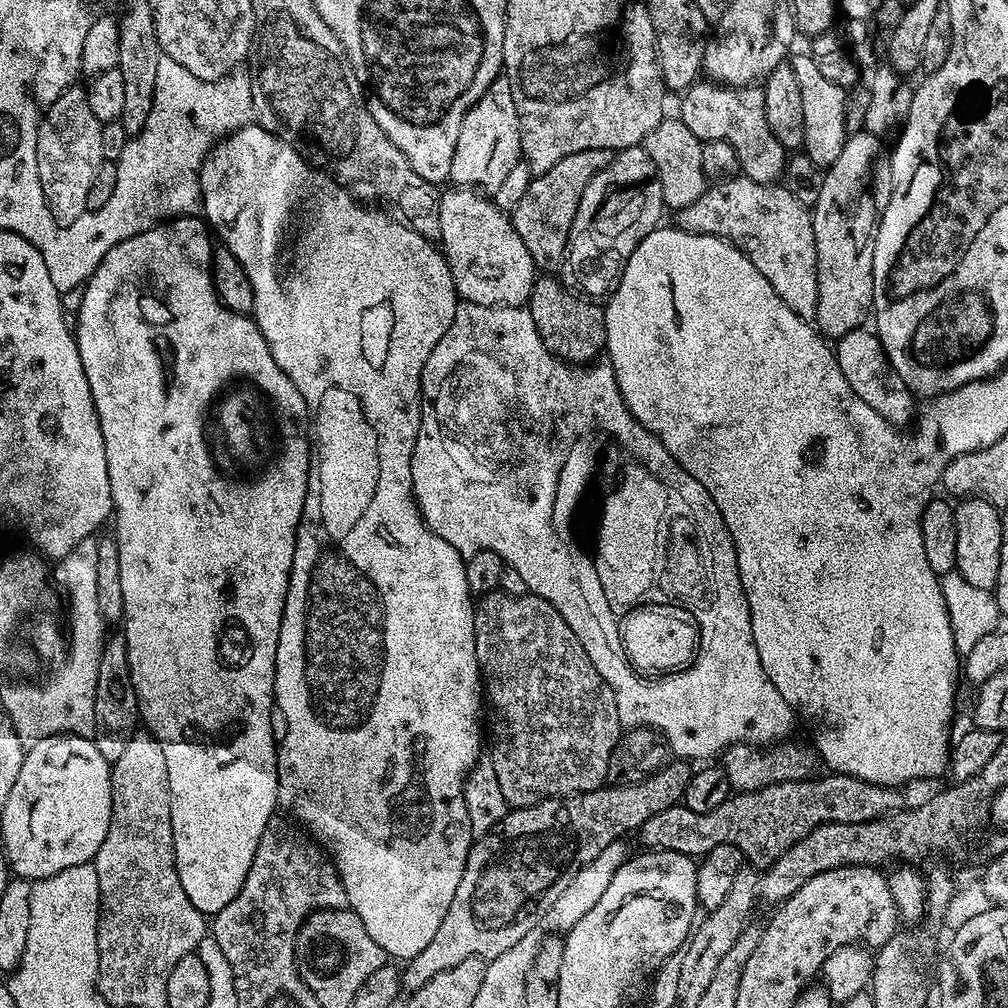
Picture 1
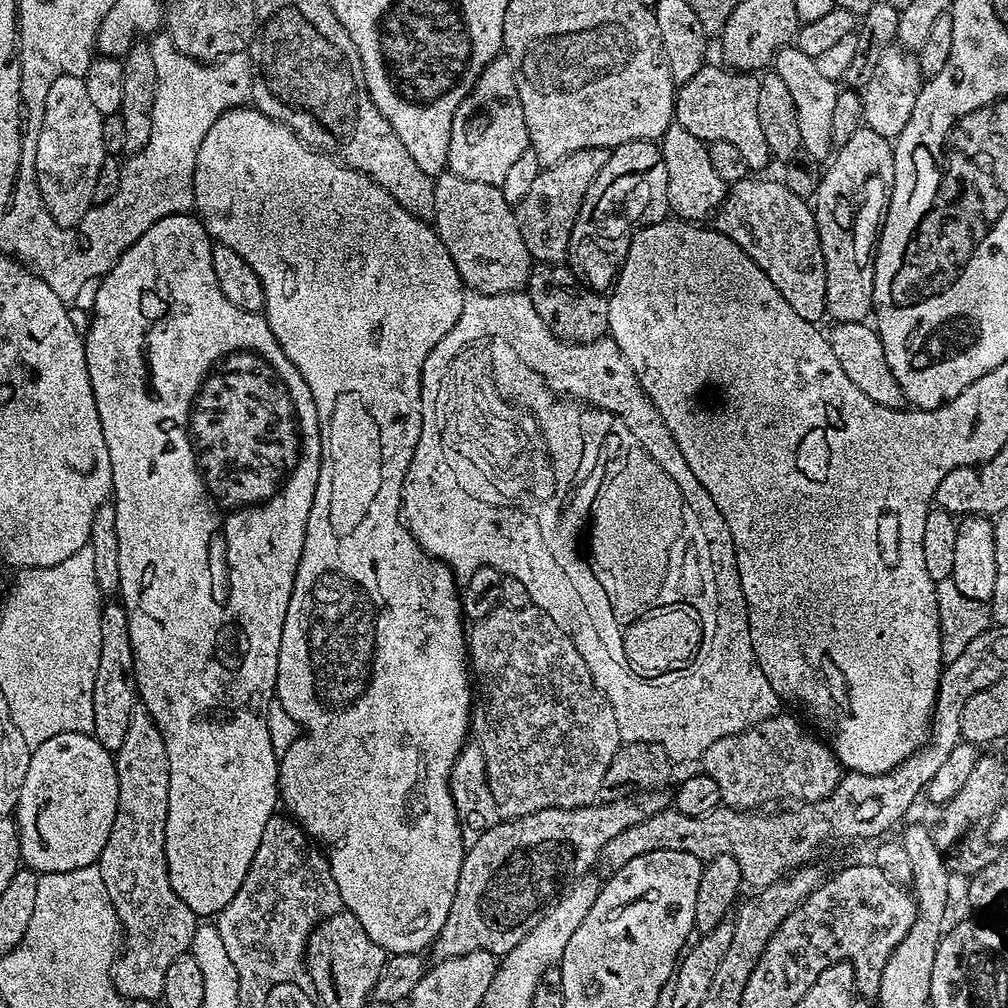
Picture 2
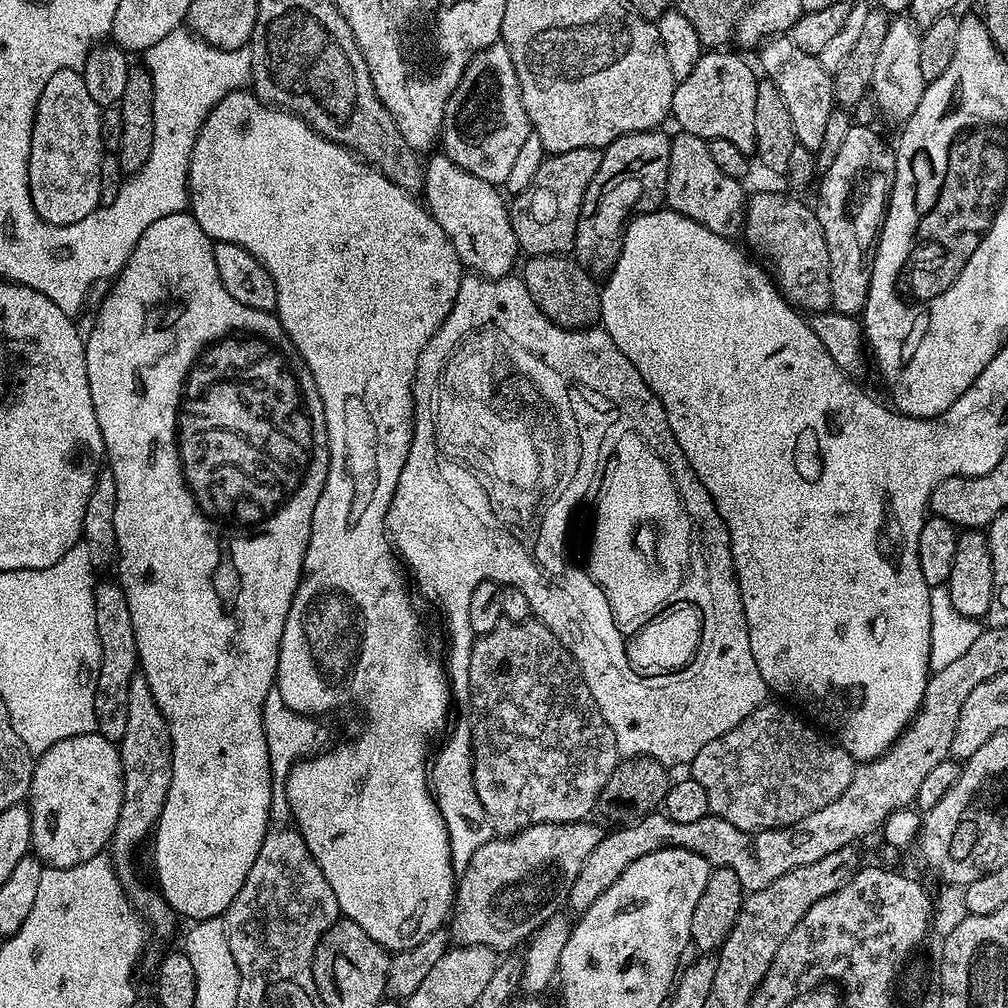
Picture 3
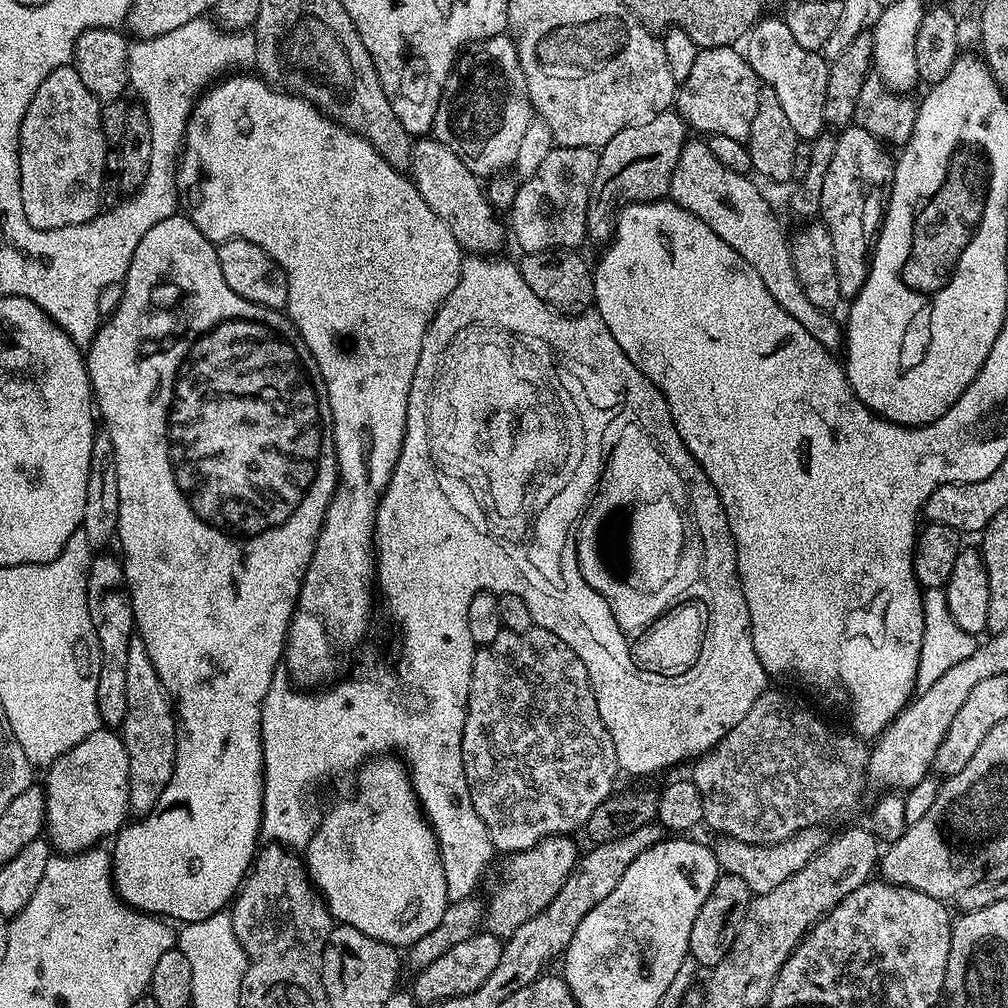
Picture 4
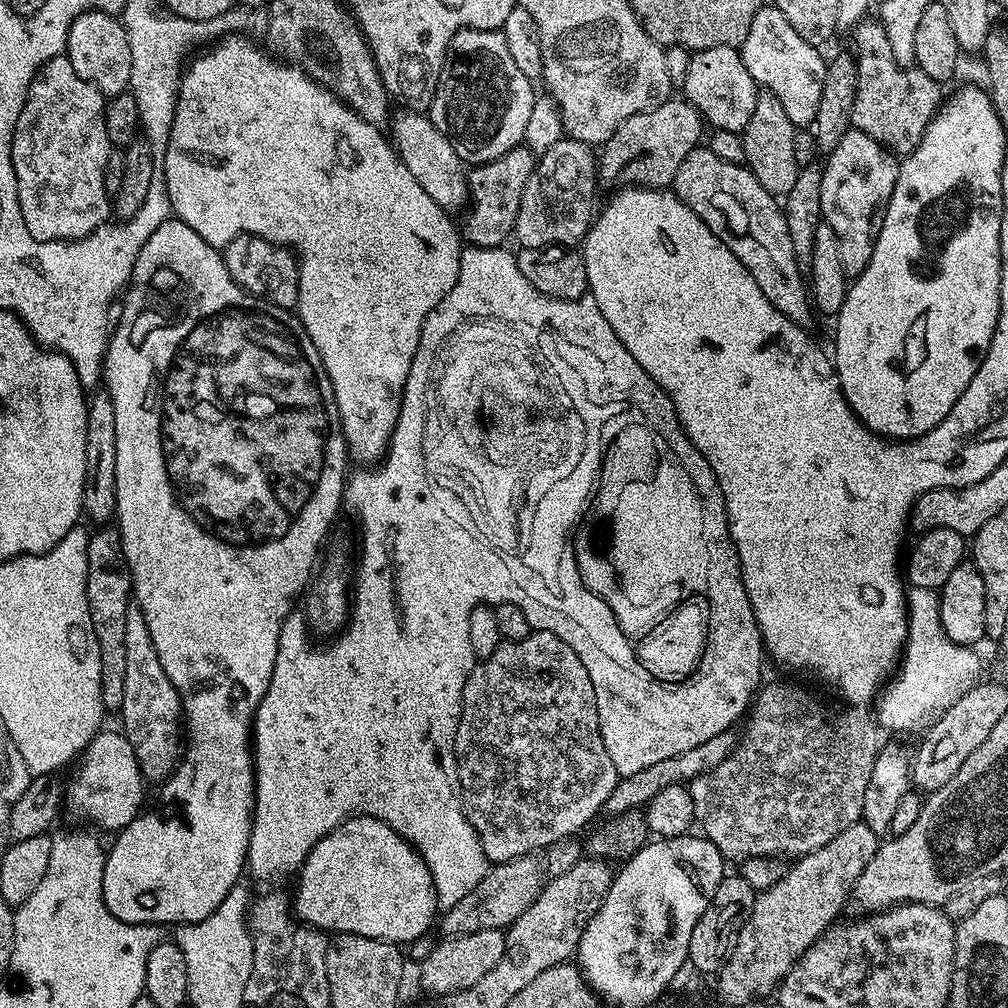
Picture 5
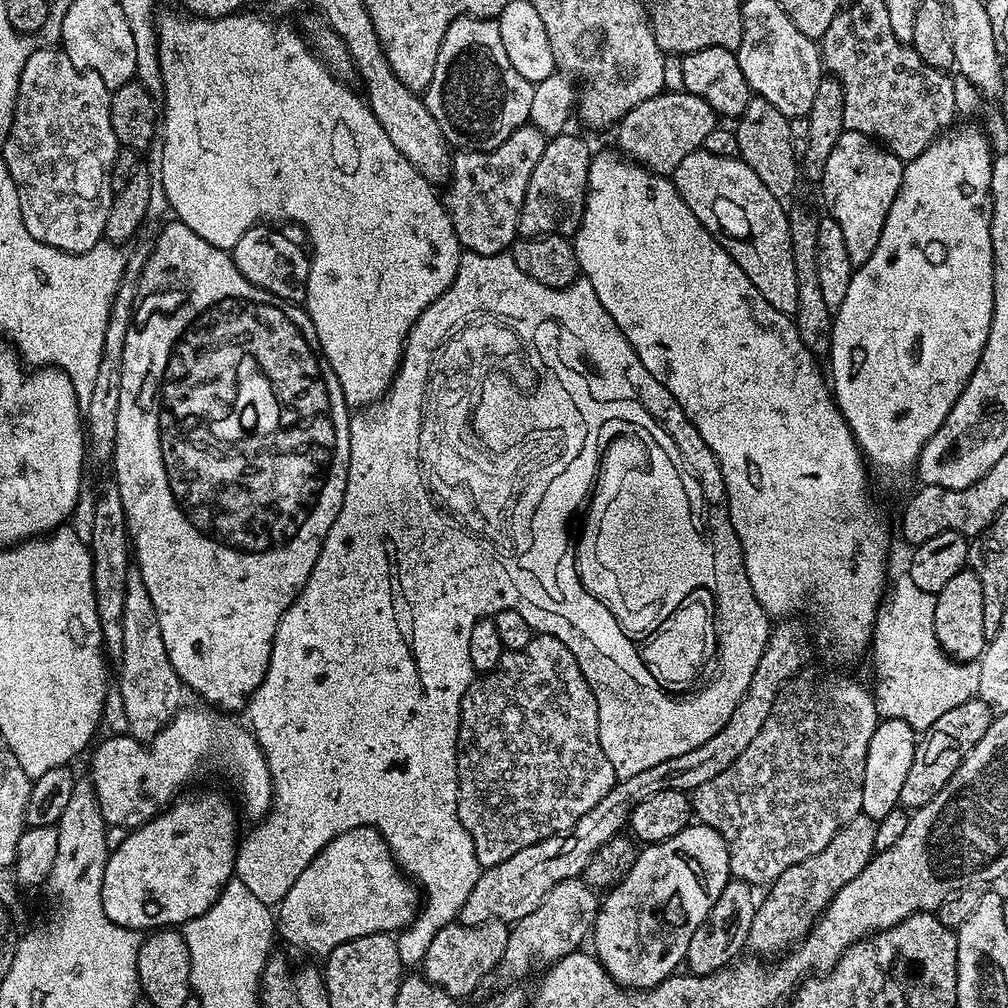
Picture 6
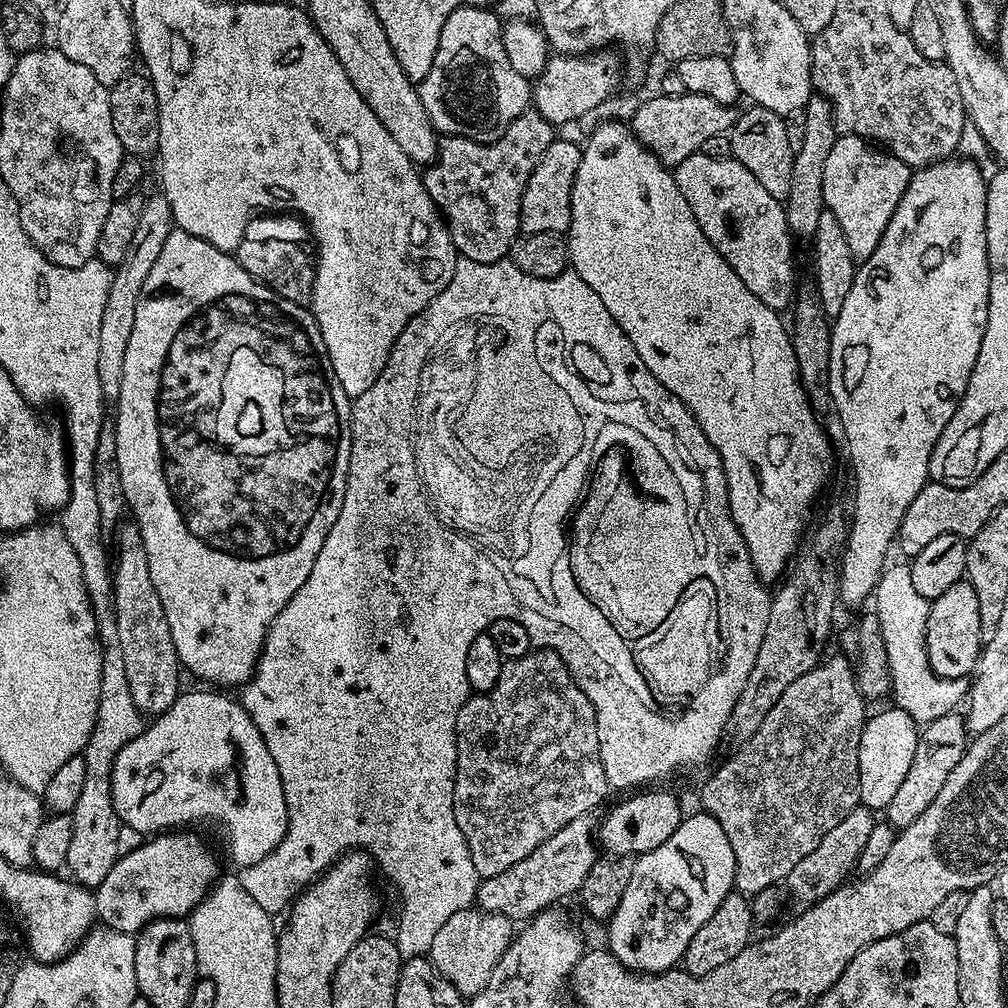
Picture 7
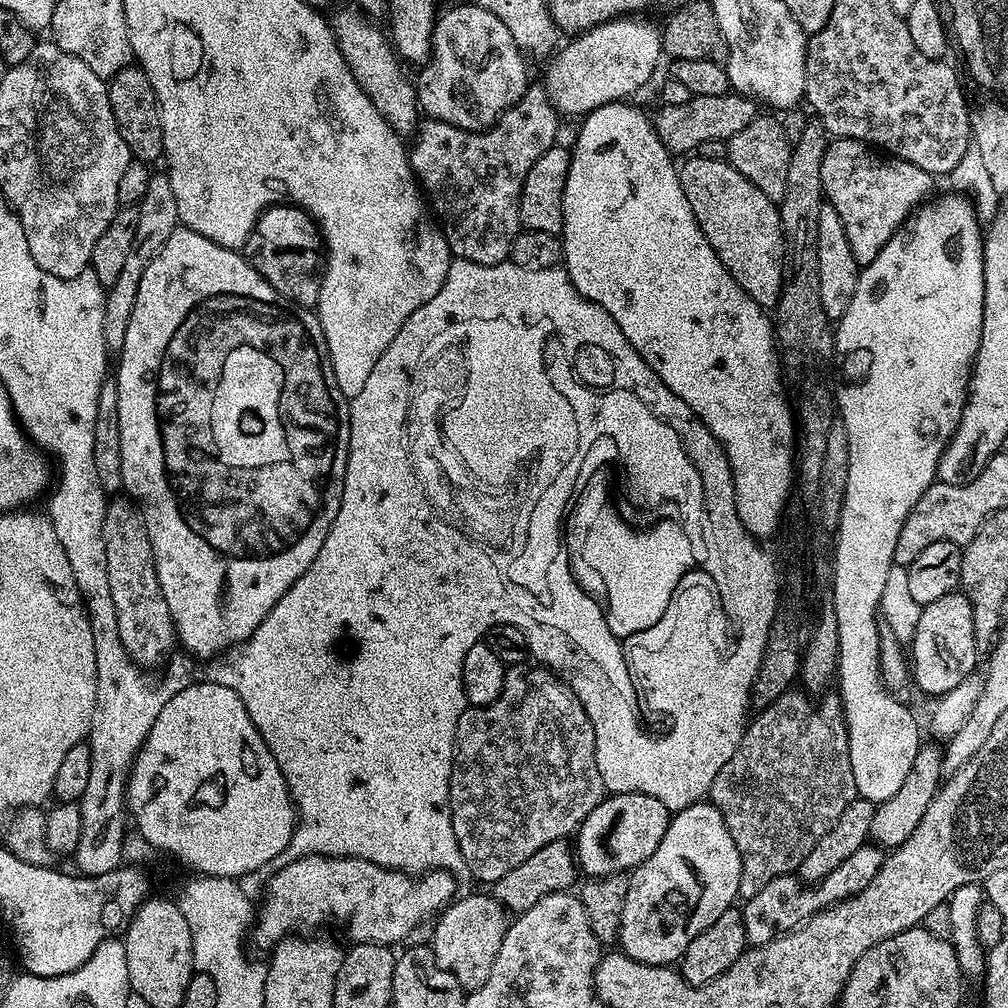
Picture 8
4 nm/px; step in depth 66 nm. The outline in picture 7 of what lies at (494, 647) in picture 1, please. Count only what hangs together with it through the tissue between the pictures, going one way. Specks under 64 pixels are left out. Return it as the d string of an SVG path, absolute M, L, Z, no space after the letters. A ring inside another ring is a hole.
M537 647L535 650L526 653L522 658L514 658L513 660L505 660L502 666L502 674L498 678L498 682L488 692L469 695L468 701L462 706L462 710L458 710L458 718L456 719L456 781L454 782L454 818L458 822L458 830L462 830L462 834L466 838L469 846L477 846L476 844L528 844L524 846L535 846L546 842L546 838L550 838L550 834L558 834L558 830L562 830L562 826L566 826L570 822L574 822L574 818L578 818L587 812L595 813L596 807L604 800L604 795L609 795L608 779L606 778L606 770L600 761L600 743L598 742L598 726L596 725L596 715L594 714L594 706L590 702L590 698L586 694L582 694L582 690L572 679L570 670L562 662L562 658L548 648Z

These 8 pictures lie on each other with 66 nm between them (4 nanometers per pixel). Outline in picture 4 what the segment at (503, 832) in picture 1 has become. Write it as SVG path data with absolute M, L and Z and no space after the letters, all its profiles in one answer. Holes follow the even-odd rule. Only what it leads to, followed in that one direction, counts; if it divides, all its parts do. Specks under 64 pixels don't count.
M571 835L548 836L537 844L521 847L513 856L504 860L504 869L500 872L500 881L492 892L488 904L486 900L487 931L493 936L507 938L530 918L534 918L562 890L566 878L576 871L578 851Z

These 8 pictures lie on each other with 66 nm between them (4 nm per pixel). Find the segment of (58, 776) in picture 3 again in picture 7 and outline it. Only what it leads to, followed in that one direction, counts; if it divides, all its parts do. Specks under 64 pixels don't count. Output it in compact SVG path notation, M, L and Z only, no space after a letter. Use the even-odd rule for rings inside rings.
M220 690L204 691L208 692L181 691L171 708L167 708L165 712L155 717L138 738L126 742L126 746L118 750L118 754L112 759L112 805L125 829L133 828L136 832L148 832L144 834L163 834L169 830L184 830L189 826L196 826L192 824L209 820L210 823L216 824L221 838L224 839L224 848L236 866L256 864L262 858L266 858L266 854L270 854L270 850L274 850L278 842L282 842L288 829L286 794L282 790L282 778L278 778L278 766L274 766L274 758L270 758L270 750L266 750L266 742L262 742L262 734L258 734L258 726L254 726L243 703L239 699L231 700L228 697L231 695Z

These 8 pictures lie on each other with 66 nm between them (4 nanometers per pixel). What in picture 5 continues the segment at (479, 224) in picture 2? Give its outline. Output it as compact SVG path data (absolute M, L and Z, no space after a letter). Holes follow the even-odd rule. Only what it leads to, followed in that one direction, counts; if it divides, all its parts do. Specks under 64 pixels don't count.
M400 110L391 117L390 120L390 140L394 145L396 153L400 156L400 161L414 174L418 181L418 186L438 202L444 211L449 214L456 214L460 207L463 209L469 203L468 198L468 178L466 175L466 165L464 159L450 146L450 138L442 134L428 119L427 115L420 110Z

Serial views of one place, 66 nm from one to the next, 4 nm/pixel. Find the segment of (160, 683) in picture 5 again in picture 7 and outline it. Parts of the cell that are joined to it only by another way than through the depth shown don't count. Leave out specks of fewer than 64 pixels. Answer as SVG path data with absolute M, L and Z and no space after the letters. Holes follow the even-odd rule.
M124 522L114 533L116 539L116 565L110 568L112 611L116 617L116 644L124 659L124 677L141 714L155 718L171 708L182 691L180 672L182 665L170 638L170 622L162 610L162 598L154 590L150 579L150 562L146 562L146 546L142 546L140 527Z

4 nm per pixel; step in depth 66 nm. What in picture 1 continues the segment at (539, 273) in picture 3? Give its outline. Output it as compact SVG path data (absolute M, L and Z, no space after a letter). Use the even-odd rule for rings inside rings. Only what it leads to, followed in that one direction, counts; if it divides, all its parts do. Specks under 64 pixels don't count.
M552 274L537 275L532 293L527 302L528 313L534 318L534 326L538 326L538 334L553 356L559 360L565 360L568 364L577 366L587 366L597 359L596 356L605 351L606 348L606 318L604 317L604 308L601 307L595 299L589 298L571 288L567 288L563 280Z

